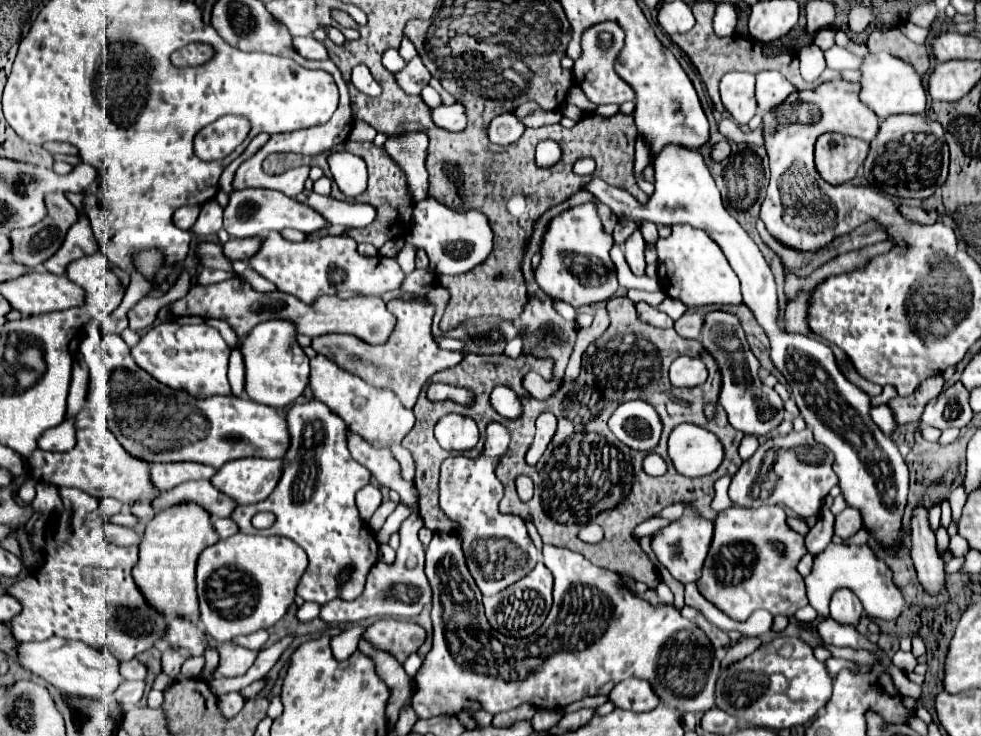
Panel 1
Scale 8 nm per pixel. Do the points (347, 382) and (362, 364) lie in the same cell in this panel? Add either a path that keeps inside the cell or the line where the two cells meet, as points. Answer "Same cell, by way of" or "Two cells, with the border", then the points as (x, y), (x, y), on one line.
Two cells, with the border (318, 354), (331, 359), (342, 370), (359, 375), (367, 383), (373, 385), (374, 388), (390, 389), (397, 395), (406, 409), (412, 410)

